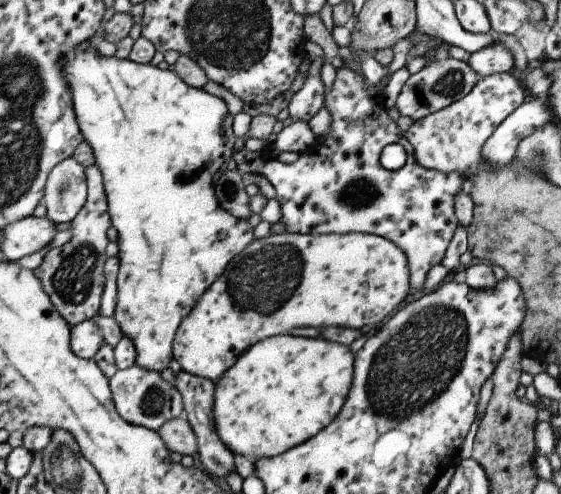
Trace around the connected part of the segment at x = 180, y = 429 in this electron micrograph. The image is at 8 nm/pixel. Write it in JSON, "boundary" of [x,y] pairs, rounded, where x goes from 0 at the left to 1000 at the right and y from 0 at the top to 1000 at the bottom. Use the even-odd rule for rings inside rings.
{"boundary":[[[326,842],[303,846],[278,872],[299,915],[316,915],[323,921],[340,921],[349,915],[348,881]]]}

